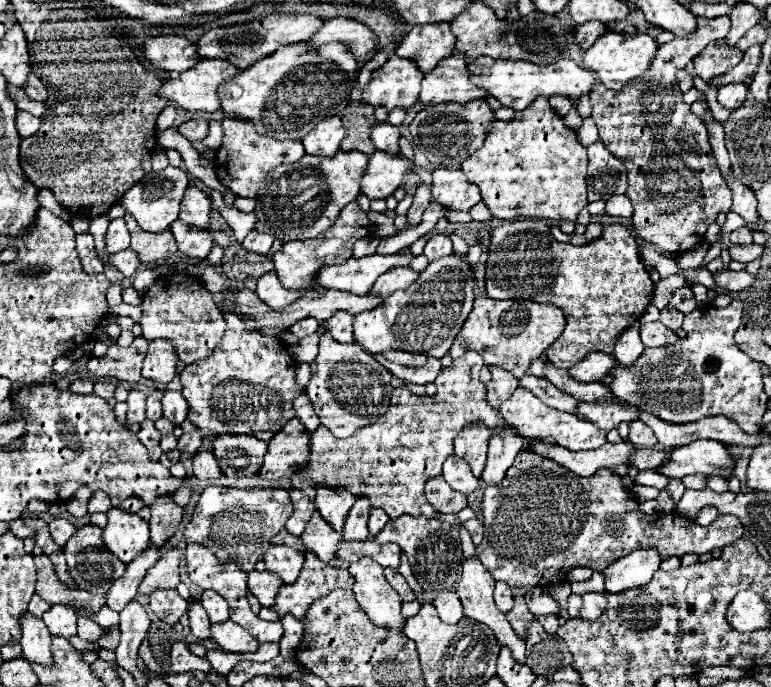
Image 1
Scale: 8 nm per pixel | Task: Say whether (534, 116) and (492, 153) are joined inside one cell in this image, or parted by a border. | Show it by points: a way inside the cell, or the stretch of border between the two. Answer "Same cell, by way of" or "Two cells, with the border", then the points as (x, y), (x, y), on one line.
Same cell, by way of (518, 139), (492, 152)

